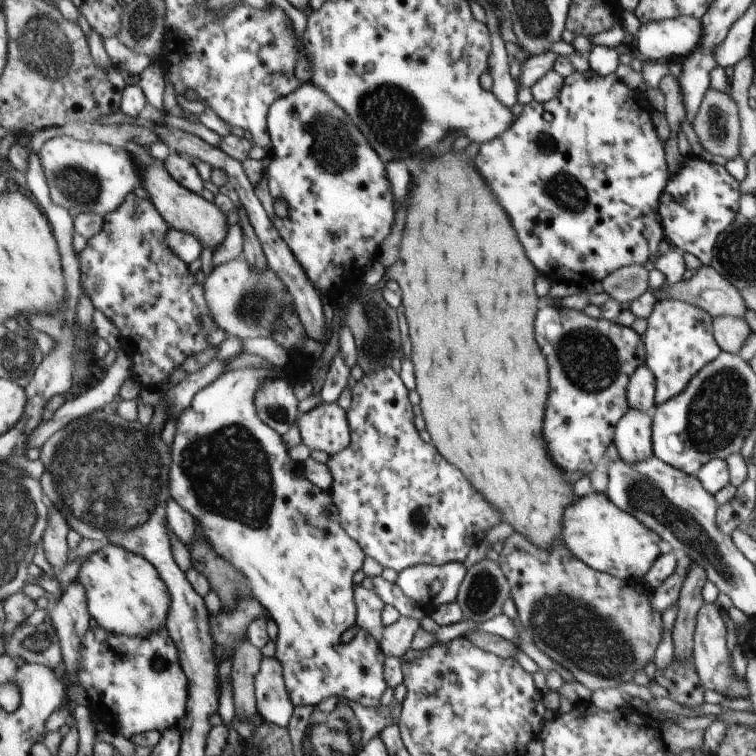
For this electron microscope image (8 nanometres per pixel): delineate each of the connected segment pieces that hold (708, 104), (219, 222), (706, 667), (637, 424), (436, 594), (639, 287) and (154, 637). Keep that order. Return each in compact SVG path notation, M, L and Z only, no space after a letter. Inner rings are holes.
M708 88L704 92L697 112L694 114L691 126L699 143L707 152L713 155L721 155L726 160L738 154L740 122L736 104L728 94Z
M127 146L126 149L133 155L134 161L142 172L143 188L149 193L149 199L153 201L169 226L193 235L200 242L202 248L211 248L213 252L227 237L228 225L225 221L227 214L221 212L215 203L208 202L201 195L195 194L177 182L177 179L169 174L165 164L157 166L155 158L149 154L148 147Z
M713 603L704 604L696 614L695 635L694 635L694 660L693 666L704 690L713 690L722 694L724 698L746 698L748 699L748 688L744 679L735 678L729 650L725 646L725 624L719 616L719 610Z
M628 408L617 421L612 445L625 463L640 463L653 457L652 420L645 413Z
M459 561L444 565L420 564L400 570L395 584L428 613L440 604L456 600L466 570Z
M635 264L621 267L600 283L605 294L615 302L631 302L648 289L648 270Z
M99 624L91 627L86 634L84 657L78 678L97 720L105 723L109 731L128 739L133 734L147 730L157 730L161 734L166 729L181 724L188 711L189 679L183 670L178 646L165 628L151 633L148 637L126 637L113 634ZM156 656L165 662L165 670L153 666Z

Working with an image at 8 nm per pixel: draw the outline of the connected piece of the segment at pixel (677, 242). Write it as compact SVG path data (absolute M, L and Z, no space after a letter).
M696 156L686 157L679 170L668 178L660 198L659 217L669 246L678 252L692 254L703 265L709 265L715 239L738 214L739 183L721 165Z

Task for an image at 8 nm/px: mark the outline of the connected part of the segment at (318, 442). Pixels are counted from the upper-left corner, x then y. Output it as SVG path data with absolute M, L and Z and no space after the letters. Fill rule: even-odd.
M337 403L315 405L296 418L300 442L312 450L322 450L329 456L339 453L351 440L347 411Z

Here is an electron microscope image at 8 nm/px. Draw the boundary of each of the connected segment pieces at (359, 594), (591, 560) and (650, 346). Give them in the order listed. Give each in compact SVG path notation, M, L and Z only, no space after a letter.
M358 584L354 590L356 599L356 626L368 631L377 642L383 641L383 624L380 619L384 602L371 590Z
M593 491L576 498L572 505L565 508L563 530L560 532L560 541L574 556L584 562L586 567L628 582L643 578L664 547L658 534L628 511L615 506L605 493Z
M661 299L654 304L646 318L647 328L642 335L647 351L644 365L654 378L654 404L681 394L691 382L691 378L703 369L708 362L720 354L711 329L712 316L701 308L677 299Z

